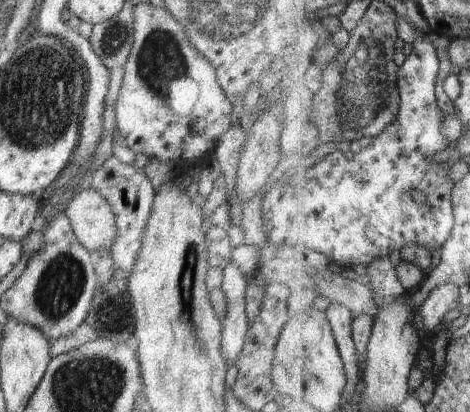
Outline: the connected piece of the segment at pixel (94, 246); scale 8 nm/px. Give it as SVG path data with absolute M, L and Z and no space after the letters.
M91 187L83 188L66 206L63 212L68 216L77 240L92 254L101 249L109 252L114 238L117 237L115 215L98 191Z

